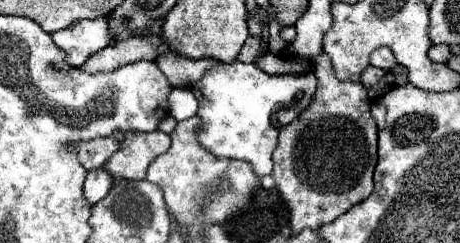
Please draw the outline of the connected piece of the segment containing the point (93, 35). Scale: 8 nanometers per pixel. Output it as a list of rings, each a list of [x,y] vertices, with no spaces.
[[[85,19],[69,25],[67,29],[59,29],[51,33],[55,45],[67,53],[67,63],[73,67],[81,67],[89,55],[113,43],[107,31],[107,19]]]

